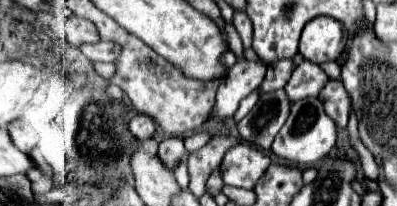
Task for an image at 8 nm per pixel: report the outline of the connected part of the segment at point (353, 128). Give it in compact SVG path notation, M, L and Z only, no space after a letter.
M353 109L350 112L350 118L347 125L349 131L350 143L356 149L359 155L361 173L373 181L377 181L379 175L379 166L375 162L373 155L361 142L358 134L358 119Z

